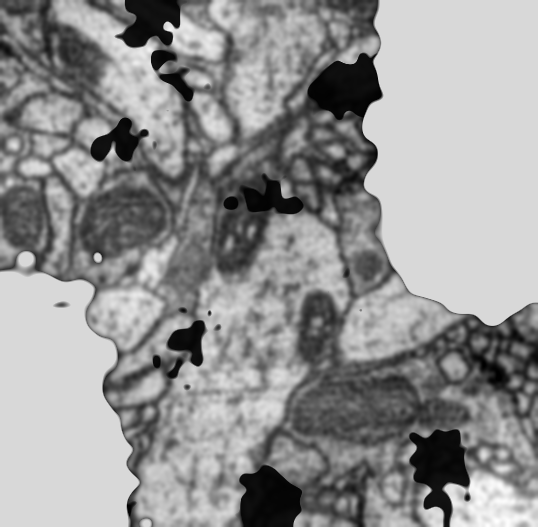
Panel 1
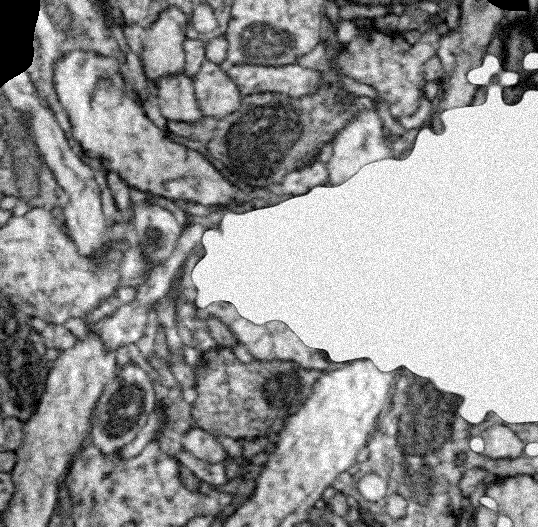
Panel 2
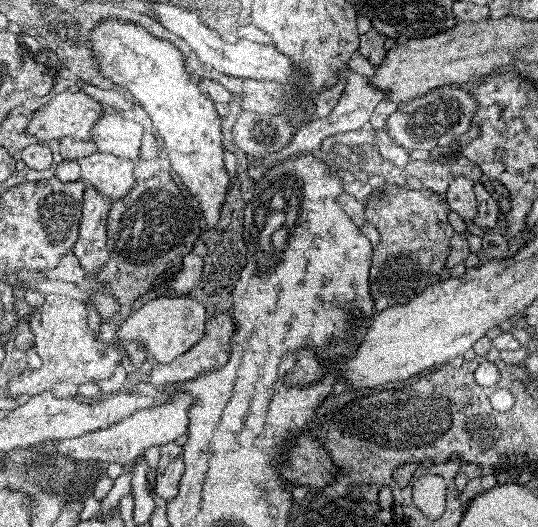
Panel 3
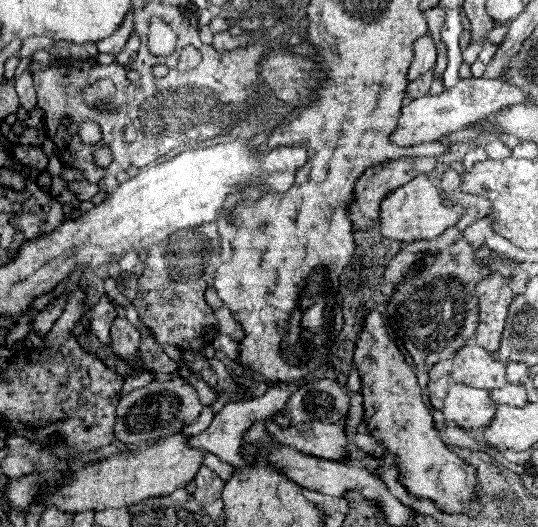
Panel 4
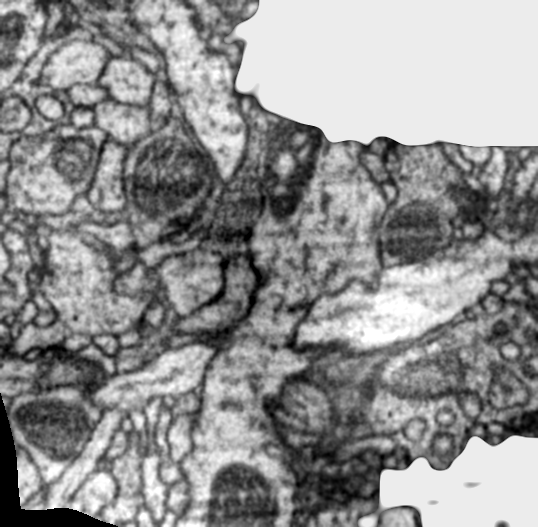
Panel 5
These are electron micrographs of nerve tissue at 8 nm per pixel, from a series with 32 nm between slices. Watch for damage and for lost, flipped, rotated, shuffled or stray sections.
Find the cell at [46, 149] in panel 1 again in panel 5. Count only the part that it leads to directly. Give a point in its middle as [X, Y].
[81, 96]

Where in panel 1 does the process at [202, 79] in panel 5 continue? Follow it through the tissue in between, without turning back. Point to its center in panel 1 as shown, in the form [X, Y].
[122, 64]

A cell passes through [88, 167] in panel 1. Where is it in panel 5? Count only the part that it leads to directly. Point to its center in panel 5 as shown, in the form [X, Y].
[127, 125]

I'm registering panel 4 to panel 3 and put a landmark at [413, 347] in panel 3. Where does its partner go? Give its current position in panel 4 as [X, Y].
[175, 186]

